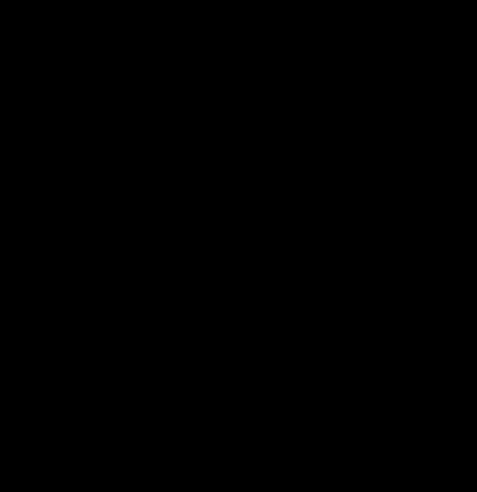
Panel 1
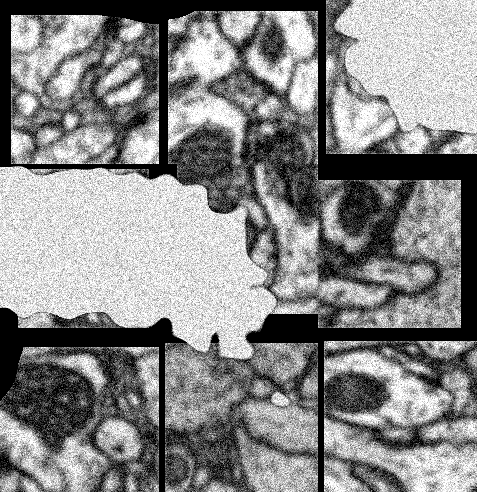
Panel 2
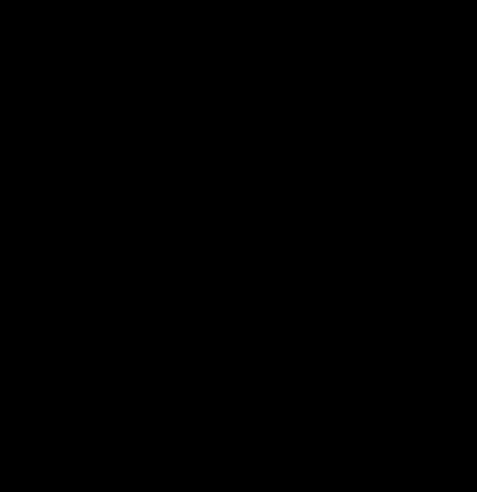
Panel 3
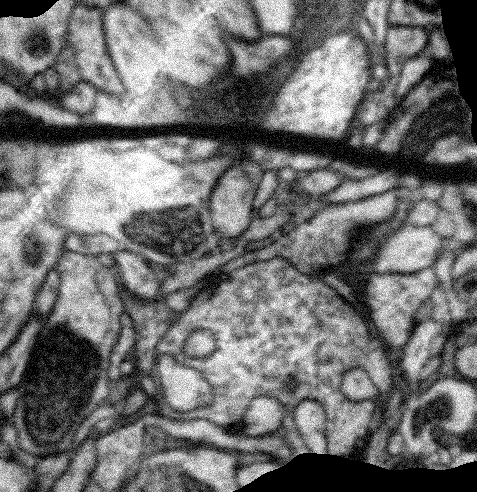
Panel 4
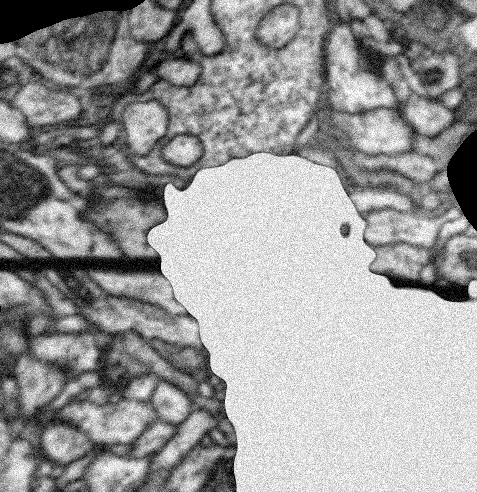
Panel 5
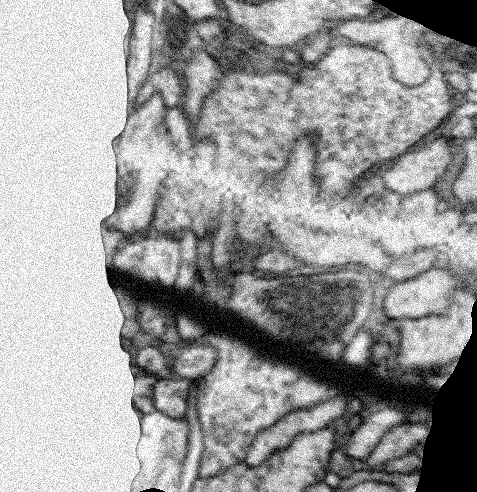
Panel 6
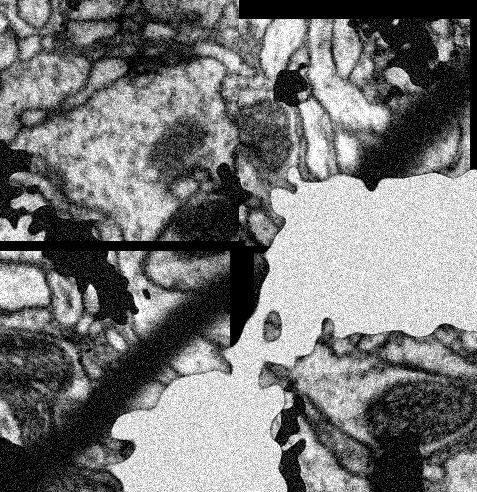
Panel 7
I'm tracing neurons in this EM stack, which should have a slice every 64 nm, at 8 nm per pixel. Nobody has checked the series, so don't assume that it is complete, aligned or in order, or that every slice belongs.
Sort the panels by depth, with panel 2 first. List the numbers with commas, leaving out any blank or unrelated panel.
2, 6, 7, 5, 4

